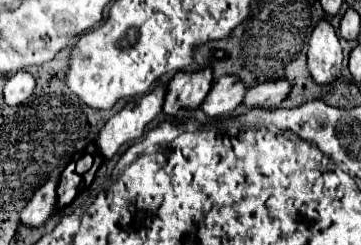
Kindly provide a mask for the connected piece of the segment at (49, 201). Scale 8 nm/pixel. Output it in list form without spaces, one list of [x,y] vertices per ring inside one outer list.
[[[49,179],[37,189],[33,199],[21,211],[21,221],[31,227],[41,227],[51,211],[57,207],[57,181]]]

